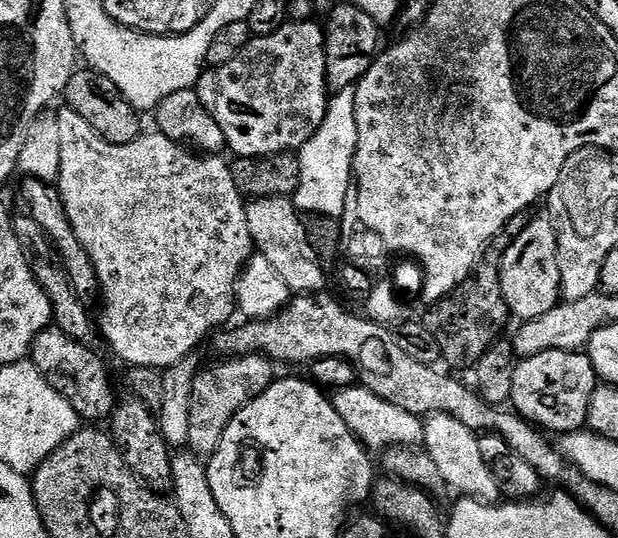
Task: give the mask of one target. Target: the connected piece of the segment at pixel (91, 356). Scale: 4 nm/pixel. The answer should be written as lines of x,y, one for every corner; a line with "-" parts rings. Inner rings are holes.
48,328
40,332
33,347
33,361
36,366
44,368
52,375
60,374
61,377
71,381
76,394
74,397
86,417
88,414
91,418
103,418
107,413
111,414
117,405
111,374
107,371
107,366
97,351
90,350
85,343
78,342
69,335
71,334
62,328

